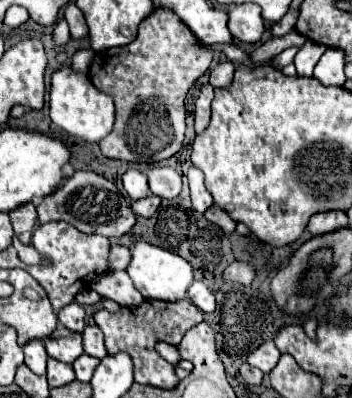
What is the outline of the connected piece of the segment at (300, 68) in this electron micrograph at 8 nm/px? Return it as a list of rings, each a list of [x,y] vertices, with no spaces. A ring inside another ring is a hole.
[[[307,40],[299,52],[295,54],[295,68],[297,68],[297,76],[311,76],[313,68],[317,64],[317,60],[321,58],[321,54],[327,50],[327,46],[317,44],[313,40]]]

